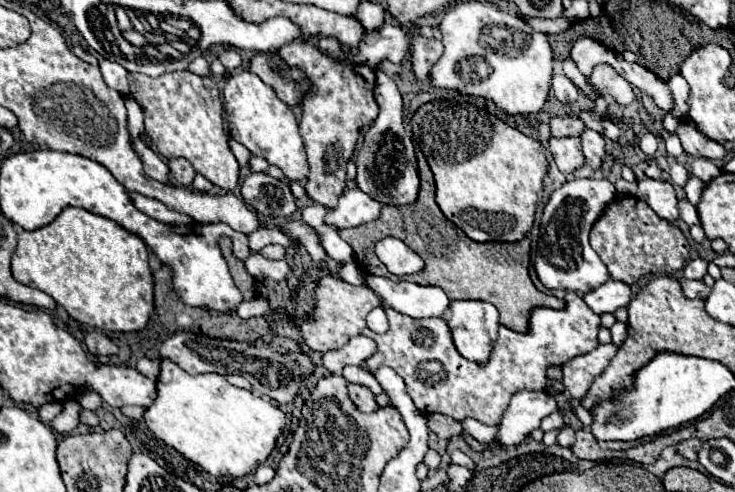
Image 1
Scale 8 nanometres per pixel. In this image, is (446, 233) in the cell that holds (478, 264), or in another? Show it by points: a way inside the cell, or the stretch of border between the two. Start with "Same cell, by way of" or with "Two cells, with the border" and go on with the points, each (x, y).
Same cell, by way of (462, 248)

